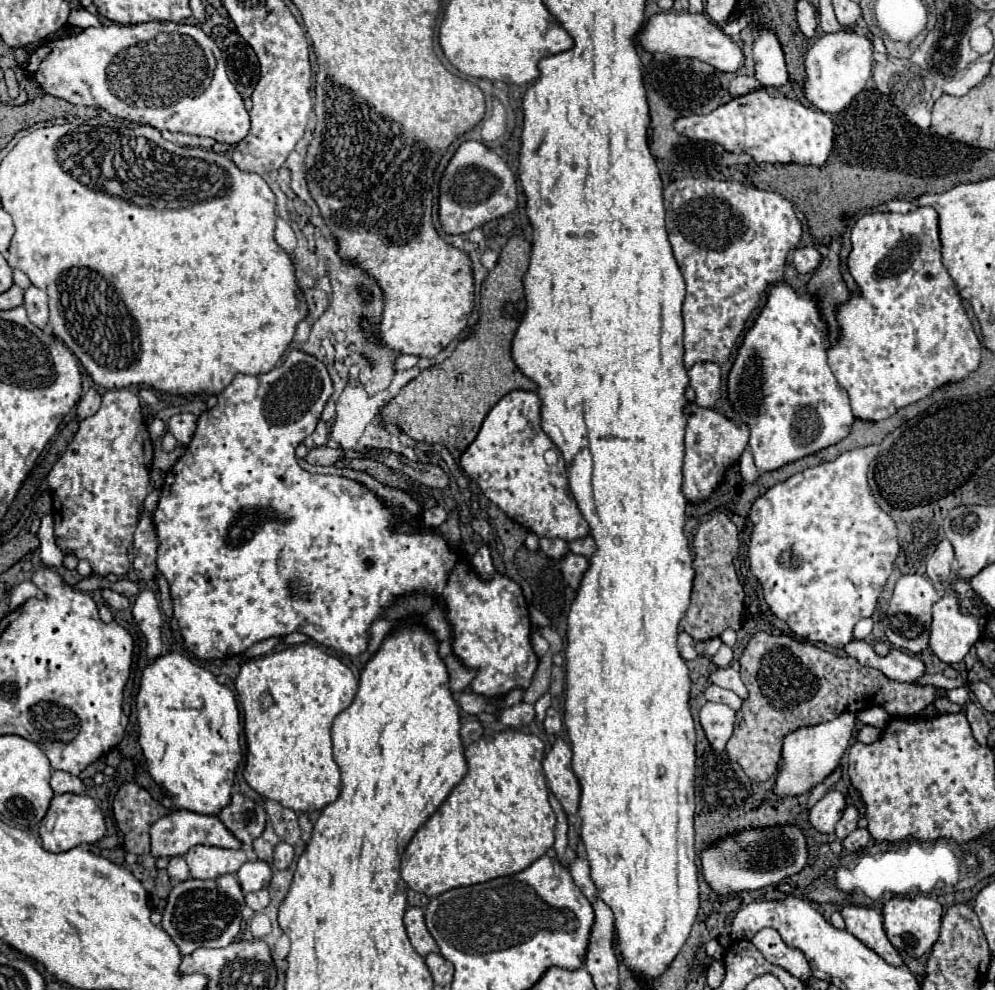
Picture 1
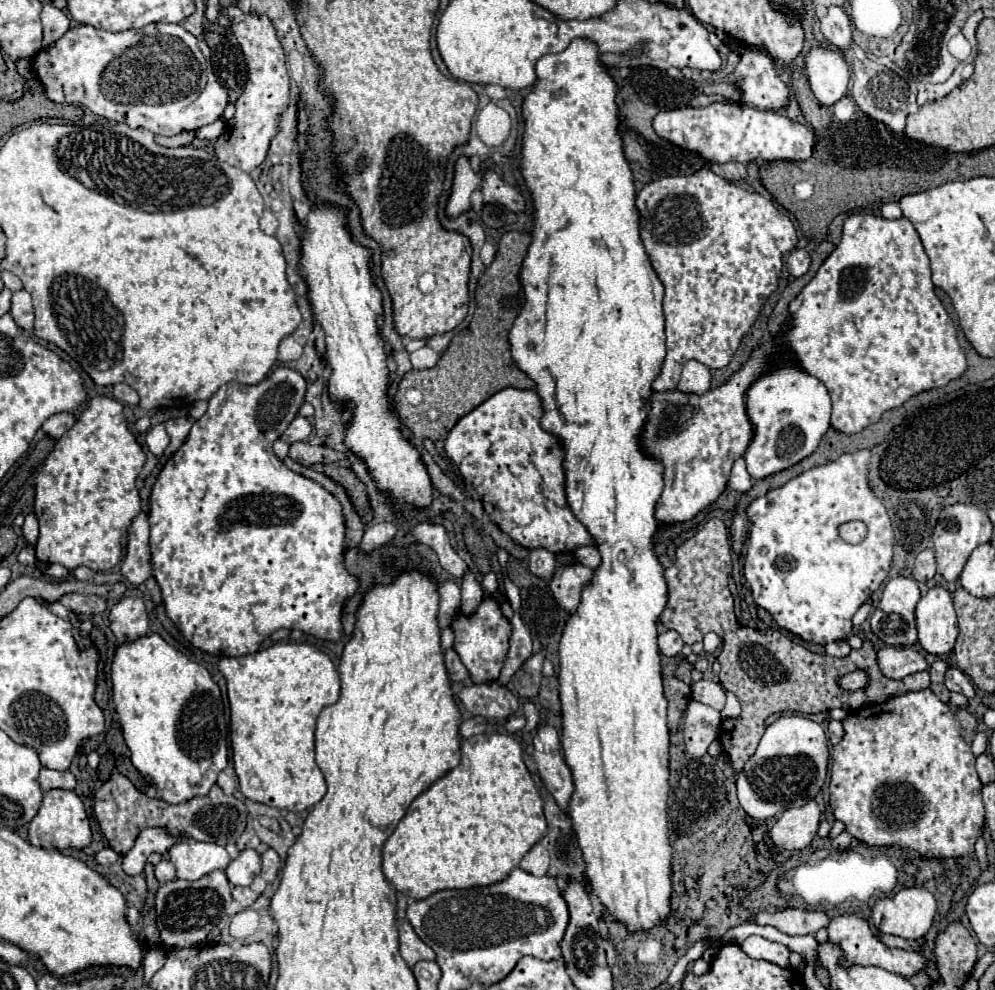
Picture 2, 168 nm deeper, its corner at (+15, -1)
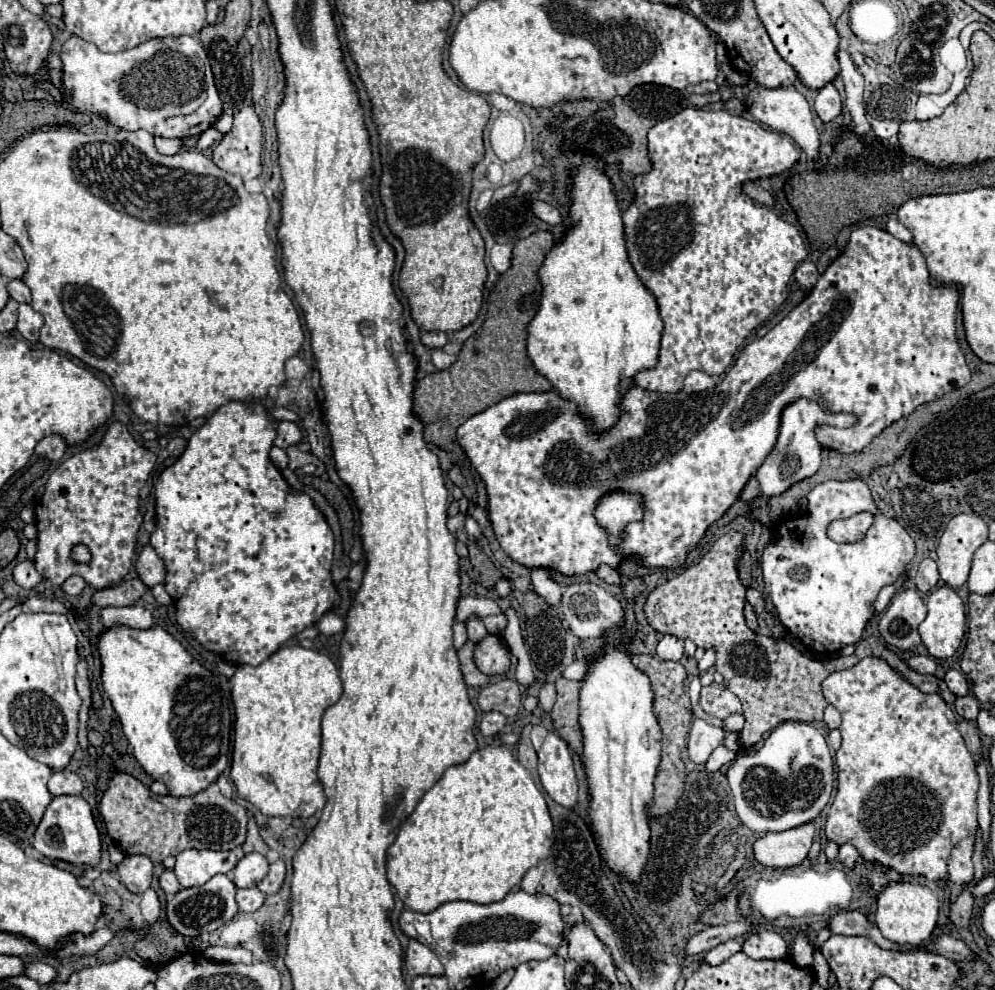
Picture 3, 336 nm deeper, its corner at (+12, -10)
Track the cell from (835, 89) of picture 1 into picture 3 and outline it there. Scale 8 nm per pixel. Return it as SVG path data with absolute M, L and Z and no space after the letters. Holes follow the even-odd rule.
M827 83L823 89L819 89L815 97L815 111L825 123L835 119L841 113L841 97L833 83Z

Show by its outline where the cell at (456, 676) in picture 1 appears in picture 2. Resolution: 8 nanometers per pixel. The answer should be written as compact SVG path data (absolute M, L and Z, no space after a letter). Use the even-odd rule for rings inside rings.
M448 648L444 652L444 660L446 660L446 668L448 668L448 674L450 674L452 682L460 682L460 680L468 680L470 678L470 672L460 662L460 656L454 652L454 648Z

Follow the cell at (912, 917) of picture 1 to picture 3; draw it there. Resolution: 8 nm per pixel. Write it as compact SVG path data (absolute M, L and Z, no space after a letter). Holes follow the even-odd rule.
M903 881L903 883L889 885L879 895L875 923L885 939L909 947L919 947L933 935L933 929L937 925L937 915L939 915L939 901L935 893L929 887Z

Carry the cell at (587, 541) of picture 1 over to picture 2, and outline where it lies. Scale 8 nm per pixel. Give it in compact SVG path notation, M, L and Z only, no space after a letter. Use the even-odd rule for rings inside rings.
M582 546L578 550L574 550L574 556L580 564L588 566L588 568L598 568L600 566L600 552L596 546Z

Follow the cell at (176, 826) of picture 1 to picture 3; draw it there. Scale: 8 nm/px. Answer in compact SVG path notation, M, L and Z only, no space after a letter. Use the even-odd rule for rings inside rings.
M127 855L117 867L117 873L131 893L143 893L151 885L153 863L145 855Z

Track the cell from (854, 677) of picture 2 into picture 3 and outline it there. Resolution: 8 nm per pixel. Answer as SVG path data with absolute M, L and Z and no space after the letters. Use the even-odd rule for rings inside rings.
M865 657L861 659L855 667L845 669L845 671L837 671L833 675L829 675L823 681L823 695L825 699L835 705L843 717L843 723L839 727L843 743L835 755L835 763L837 763L837 795L833 799L833 805L827 813L827 821L825 821L825 835L827 839L835 841L837 845L843 843L851 843L857 847L857 851L861 853L861 857L865 861L877 861L883 863L891 869L895 869L901 875L923 875L929 881L937 881L937 879L945 879L945 881L953 881L953 883L967 883L973 877L973 849L975 849L975 835L977 835L977 789L979 789L979 779L975 773L975 761L971 757L971 753L967 751L963 737L957 731L957 719L955 713L951 711L951 707L937 695L925 695L921 693L917 687L913 687L911 683L903 681L901 675L897 675L883 659L875 659L875 657Z

